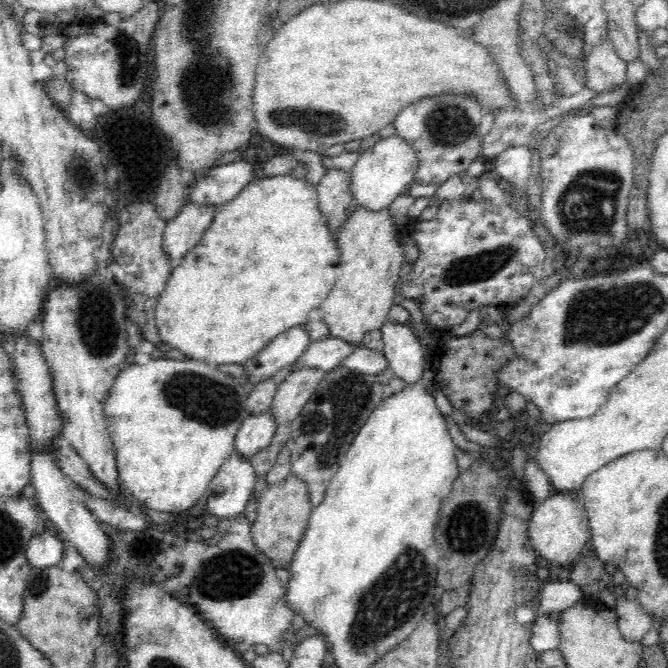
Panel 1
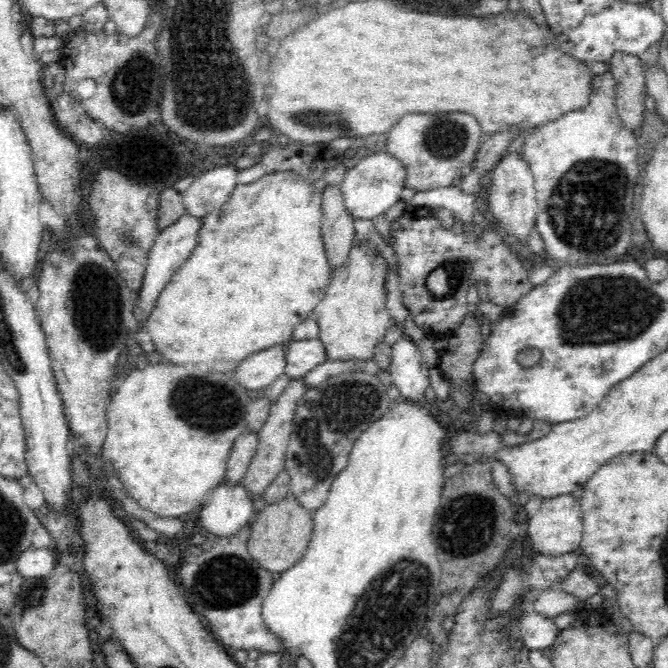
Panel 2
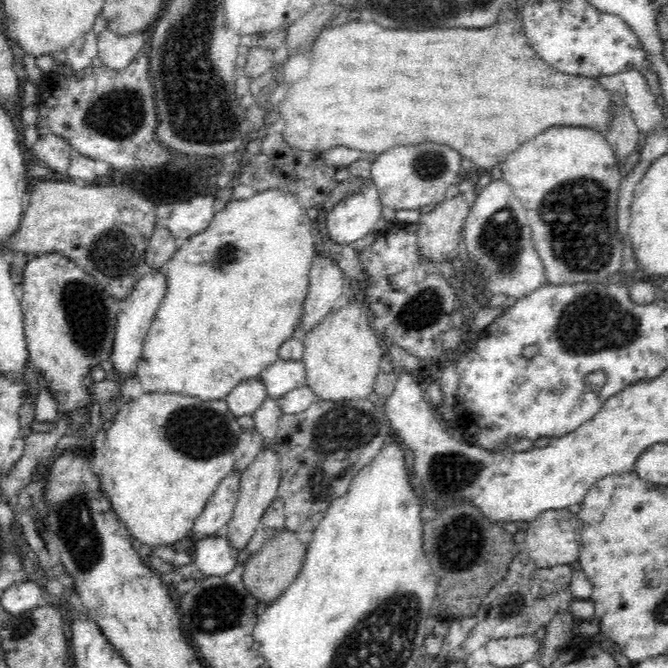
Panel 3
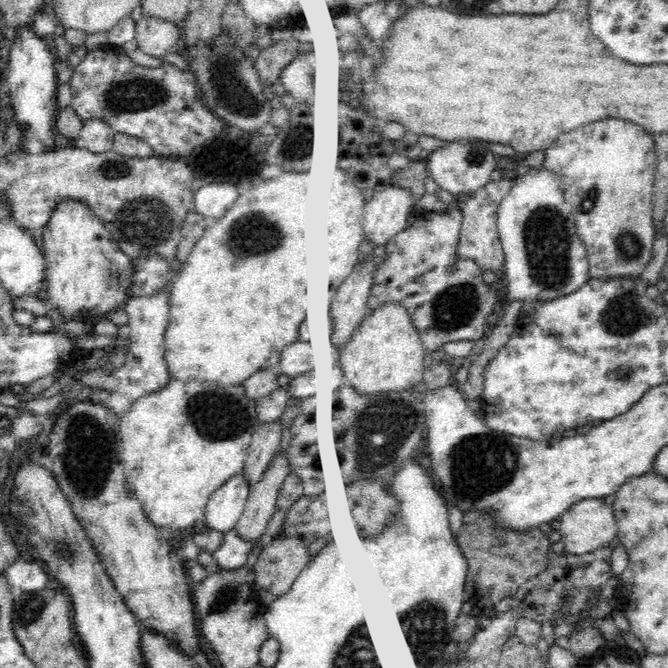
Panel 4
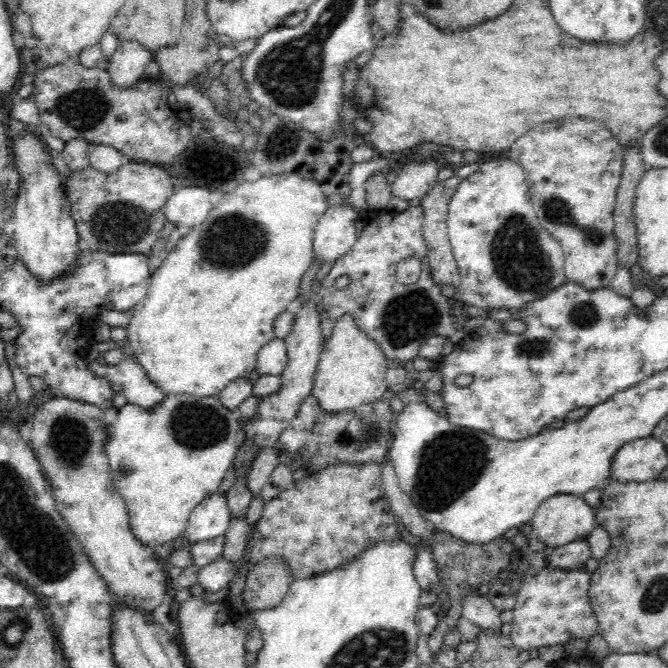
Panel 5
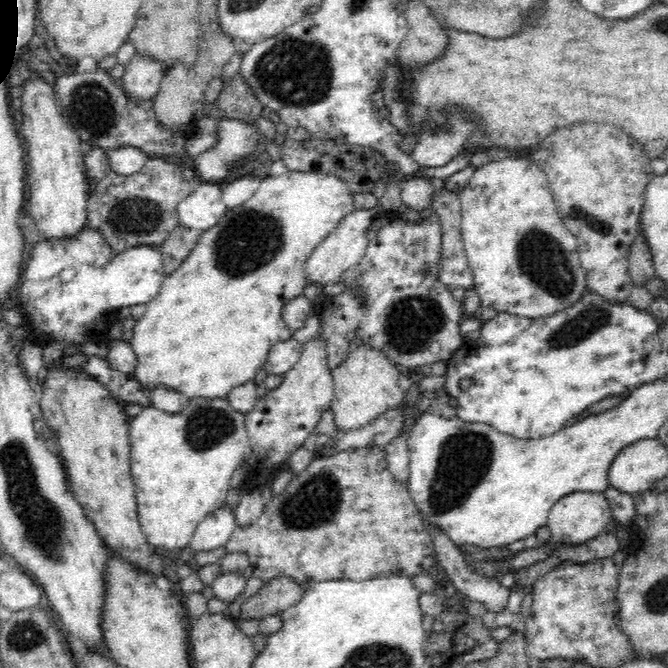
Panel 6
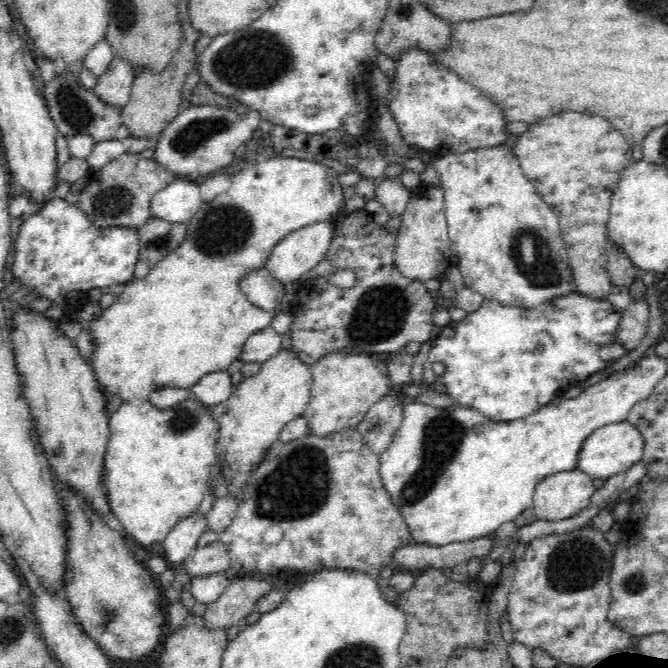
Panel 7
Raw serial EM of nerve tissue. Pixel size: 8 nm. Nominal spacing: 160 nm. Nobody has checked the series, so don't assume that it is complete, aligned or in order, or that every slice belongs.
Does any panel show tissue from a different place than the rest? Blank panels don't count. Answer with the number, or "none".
none

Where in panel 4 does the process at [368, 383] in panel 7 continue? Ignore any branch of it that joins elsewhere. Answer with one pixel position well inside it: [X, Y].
[385, 353]

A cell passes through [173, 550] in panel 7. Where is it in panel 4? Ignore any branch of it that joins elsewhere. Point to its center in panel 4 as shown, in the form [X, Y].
[225, 507]

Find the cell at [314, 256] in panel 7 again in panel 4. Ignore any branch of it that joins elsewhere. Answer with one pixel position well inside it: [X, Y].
[387, 216]

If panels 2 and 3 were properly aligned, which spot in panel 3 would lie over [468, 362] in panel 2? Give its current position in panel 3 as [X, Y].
[460, 379]

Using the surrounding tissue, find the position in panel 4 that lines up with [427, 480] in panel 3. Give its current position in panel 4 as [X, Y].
[461, 464]

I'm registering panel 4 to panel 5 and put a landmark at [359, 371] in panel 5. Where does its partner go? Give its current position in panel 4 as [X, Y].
[391, 371]

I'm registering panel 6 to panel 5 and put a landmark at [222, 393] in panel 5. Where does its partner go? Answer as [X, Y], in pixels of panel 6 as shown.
[238, 387]

